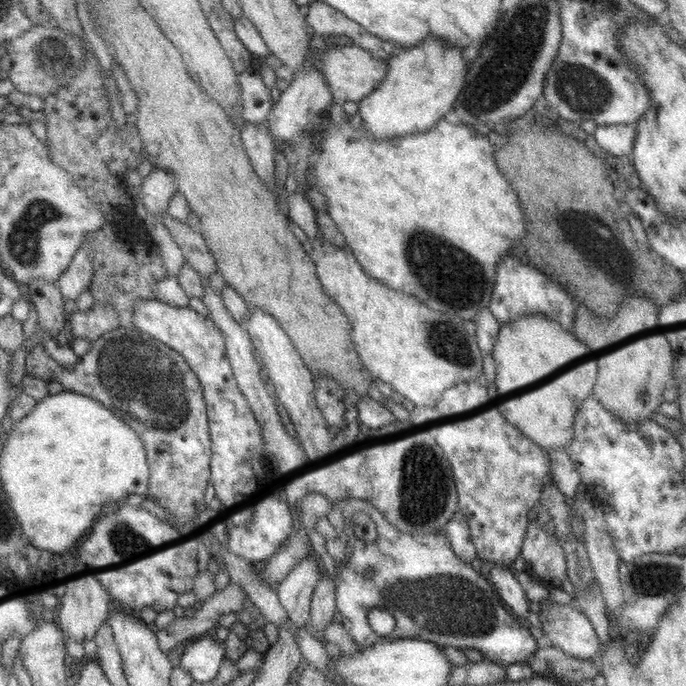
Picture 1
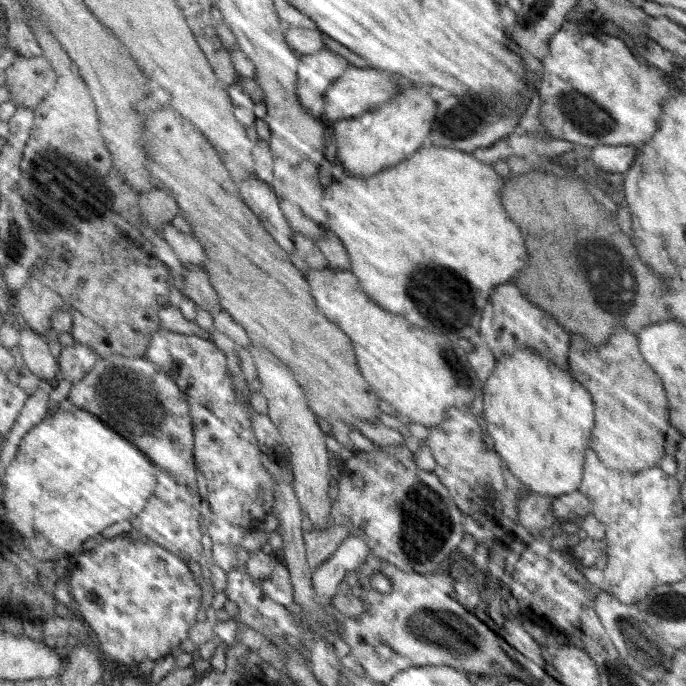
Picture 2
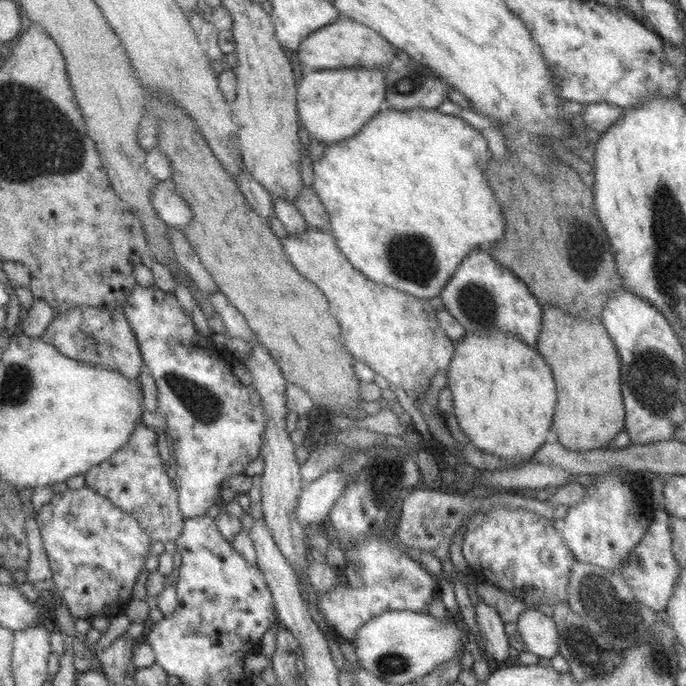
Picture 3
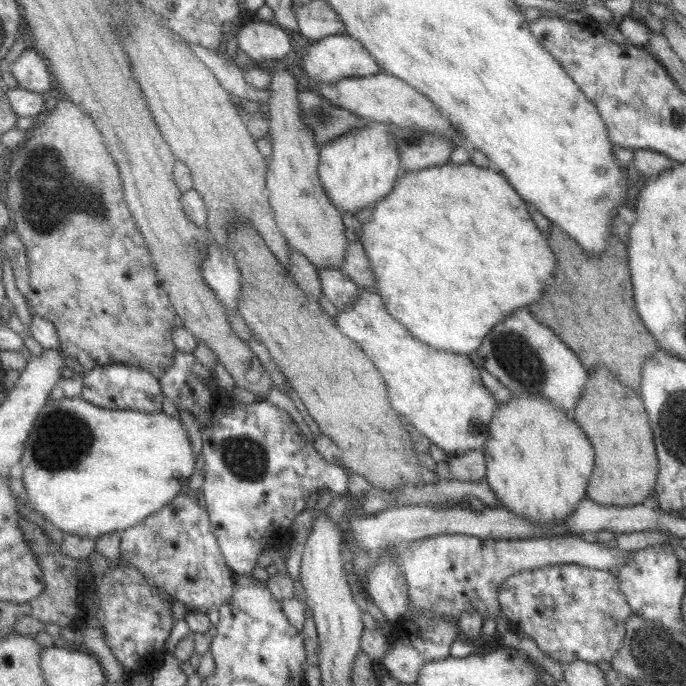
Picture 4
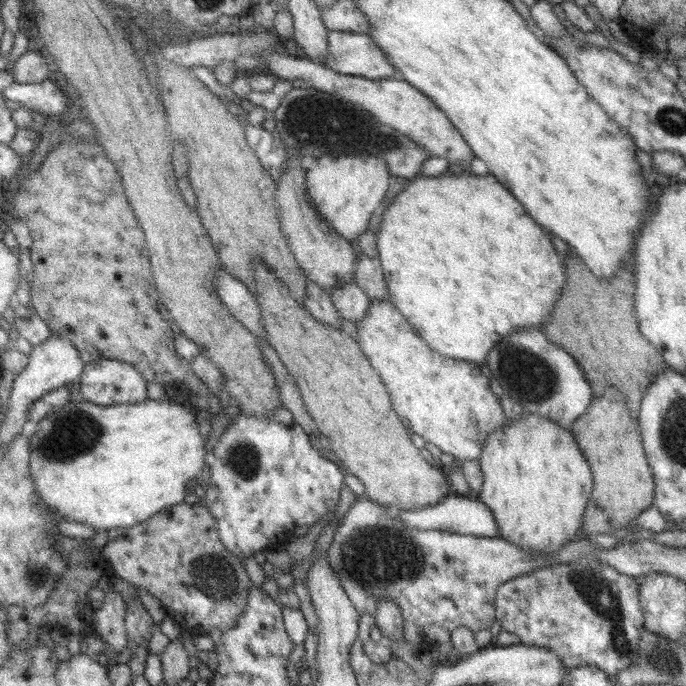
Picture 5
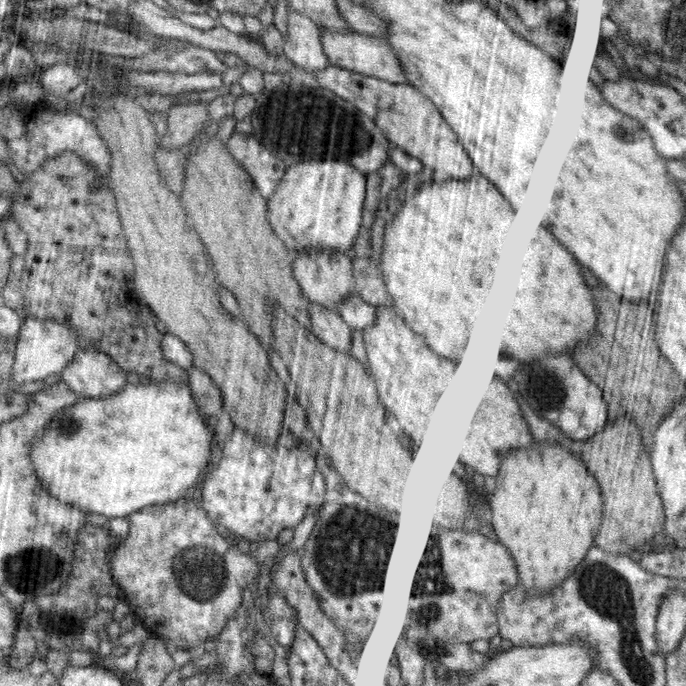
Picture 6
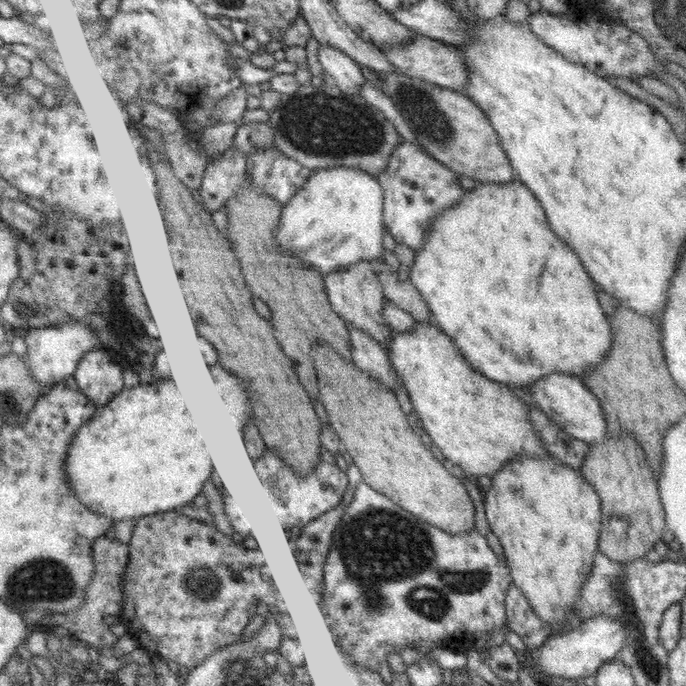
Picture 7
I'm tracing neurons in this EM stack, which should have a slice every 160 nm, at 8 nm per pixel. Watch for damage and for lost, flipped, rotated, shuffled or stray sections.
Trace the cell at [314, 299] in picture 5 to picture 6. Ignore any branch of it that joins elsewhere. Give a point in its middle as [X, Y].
[328, 327]

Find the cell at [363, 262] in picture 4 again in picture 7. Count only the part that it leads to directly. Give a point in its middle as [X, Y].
[401, 293]

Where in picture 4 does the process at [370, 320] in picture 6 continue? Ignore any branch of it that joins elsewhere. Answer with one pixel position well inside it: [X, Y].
[336, 288]

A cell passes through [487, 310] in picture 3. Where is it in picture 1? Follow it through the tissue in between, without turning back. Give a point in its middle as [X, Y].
[519, 290]

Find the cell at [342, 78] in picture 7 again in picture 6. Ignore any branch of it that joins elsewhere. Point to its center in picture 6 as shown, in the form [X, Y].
[302, 45]

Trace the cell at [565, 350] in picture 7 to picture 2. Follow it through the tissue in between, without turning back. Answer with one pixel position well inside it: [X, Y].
[428, 239]

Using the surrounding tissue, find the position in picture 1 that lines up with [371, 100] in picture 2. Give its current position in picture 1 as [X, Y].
[383, 81]

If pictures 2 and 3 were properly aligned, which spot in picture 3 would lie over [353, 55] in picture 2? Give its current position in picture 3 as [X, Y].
[325, 5]

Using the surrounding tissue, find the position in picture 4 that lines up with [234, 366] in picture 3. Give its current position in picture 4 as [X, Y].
[271, 418]

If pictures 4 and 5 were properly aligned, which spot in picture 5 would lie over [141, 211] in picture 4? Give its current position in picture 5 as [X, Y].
[141, 211]

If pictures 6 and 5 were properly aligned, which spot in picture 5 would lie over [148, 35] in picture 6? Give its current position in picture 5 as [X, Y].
[160, 39]

